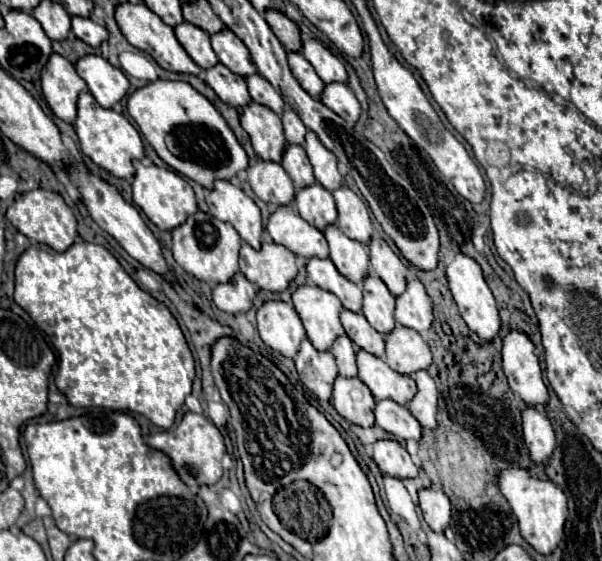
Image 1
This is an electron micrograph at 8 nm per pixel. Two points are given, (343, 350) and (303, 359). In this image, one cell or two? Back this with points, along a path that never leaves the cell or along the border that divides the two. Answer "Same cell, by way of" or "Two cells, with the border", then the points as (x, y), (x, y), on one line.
Two cells, with the border (331, 351), (334, 355), (339, 375)

